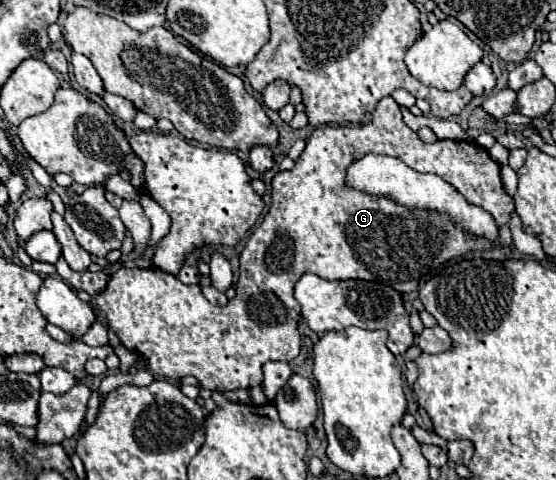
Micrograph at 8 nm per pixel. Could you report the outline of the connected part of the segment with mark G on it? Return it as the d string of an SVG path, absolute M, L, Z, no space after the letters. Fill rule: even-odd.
M382 98L374 110L374 118L372 122L364 124L364 126L320 126L312 132L312 136L308 138L306 142L306 148L304 152L300 154L300 158L296 160L294 168L290 172L278 172L272 180L272 208L270 212L264 216L262 224L252 232L252 236L248 238L242 254L240 254L240 278L238 278L238 284L236 284L236 296L232 300L228 300L226 306L210 306L210 302L202 296L200 292L200 286L186 286L182 284L176 276L168 274L168 272L162 272L160 268L152 266L152 268L120 268L116 272L110 274L108 278L108 284L106 288L92 296L92 302L94 302L94 308L100 312L102 320L108 324L108 328L118 336L118 340L122 342L124 348L128 350L134 350L142 356L146 356L146 360L150 362L150 370L158 376L164 376L164 378L170 378L170 380L178 380L178 378L184 378L184 376L194 376L198 378L198 382L208 388L208 390L240 390L240 388L248 388L248 386L254 386L254 384L260 384L262 382L262 366L268 362L268 360L292 360L298 356L300 352L300 334L298 334L298 320L300 320L300 304L296 302L294 298L294 284L298 282L298 278L306 272L314 272L314 274L320 274L320 278L328 278L328 280L350 280L350 278L356 278L356 280L372 280L372 282L382 282L382 284L390 284L394 286L398 292L414 292L418 288L418 282L430 274L430 270L438 268L440 264L456 258L456 256L462 256L466 252L472 252L472 250L490 250L494 246L510 246L512 244L512 236L510 236L510 228L508 228L508 220L510 220L510 214L514 212L514 200L504 192L502 188L502 180L500 180L500 166L488 156L488 152L484 148L480 148L478 144L470 144L470 142L462 142L462 140L438 140L434 144L426 144L418 138L418 134L414 130L410 130L404 120L402 120L402 112L400 112L400 106L390 98ZM368 152L374 152L374 154L386 154L386 156L396 156L400 160L404 160L406 164L410 164L410 168L418 170L418 172L434 172L438 174L440 178L444 178L446 182L450 182L452 186L458 188L460 194L464 194L464 198L470 202L470 204L476 204L480 208L484 208L486 212L490 212L498 224L500 224L500 240L496 244L490 244L488 240L484 238L470 238L466 236L454 222L450 222L446 216L440 216L436 212L424 212L424 210L408 210L408 208L402 208L398 206L396 202L388 200L388 198L374 198L370 194L364 194L364 192L358 192L358 190L352 190L352 188L346 188L346 168L362 158L364 154Z

